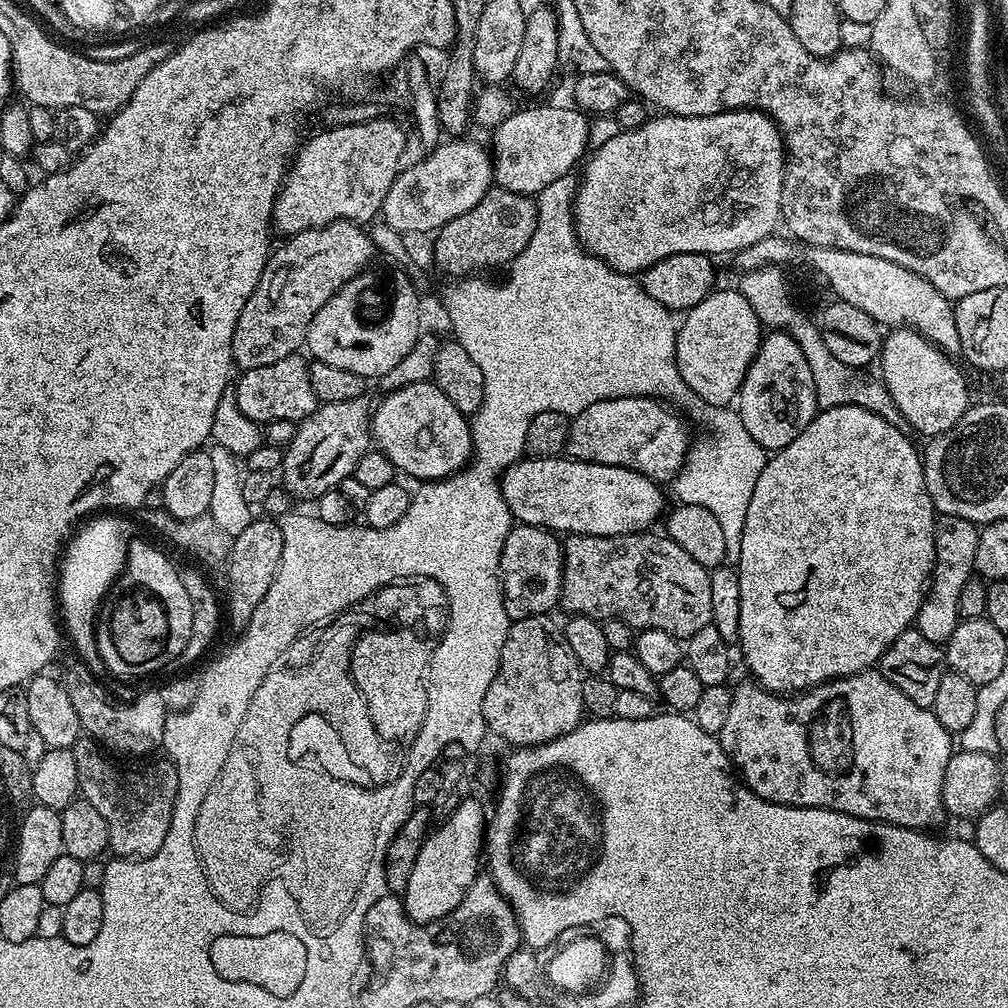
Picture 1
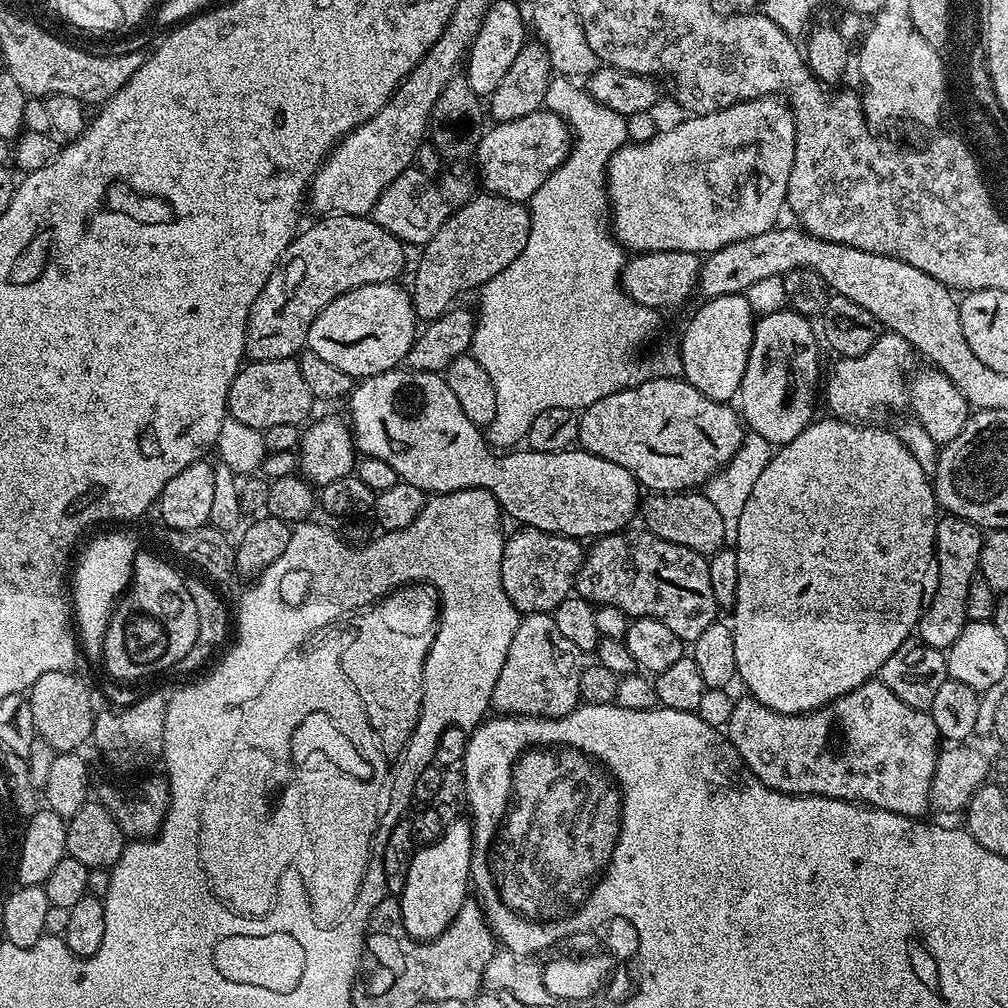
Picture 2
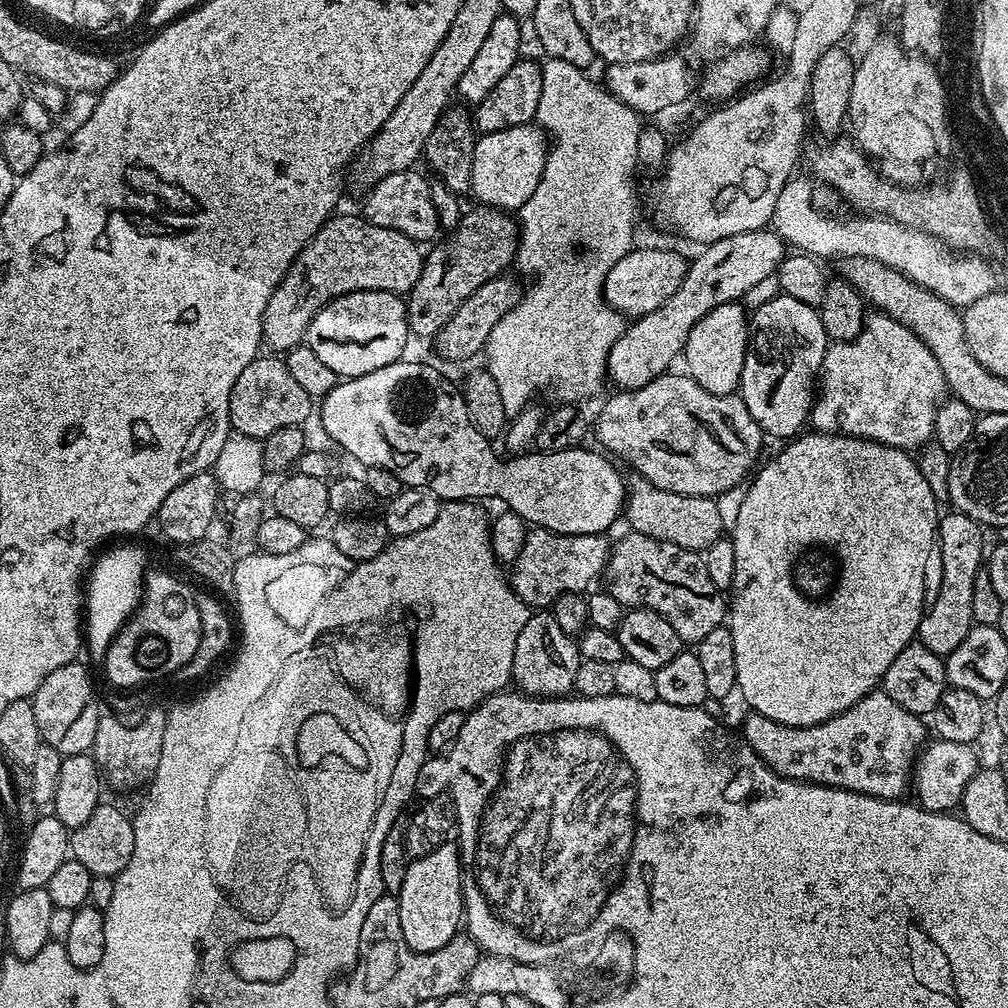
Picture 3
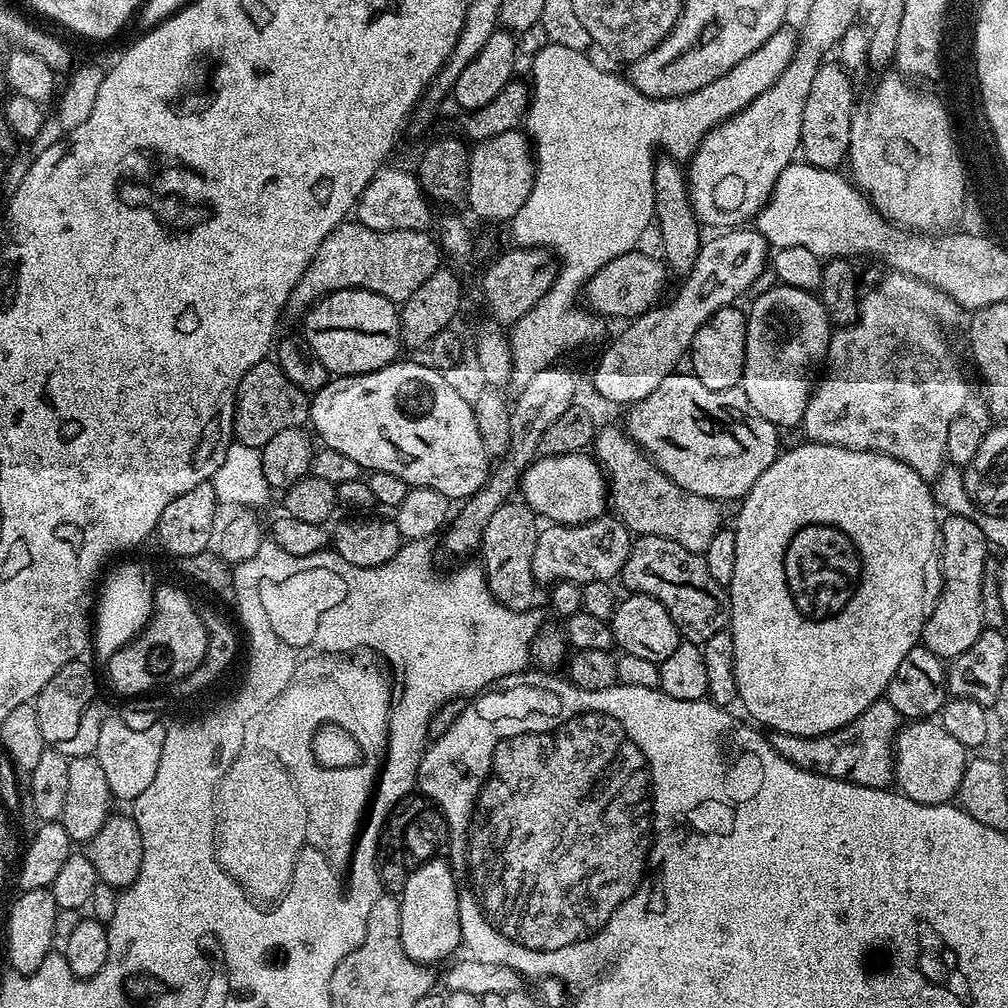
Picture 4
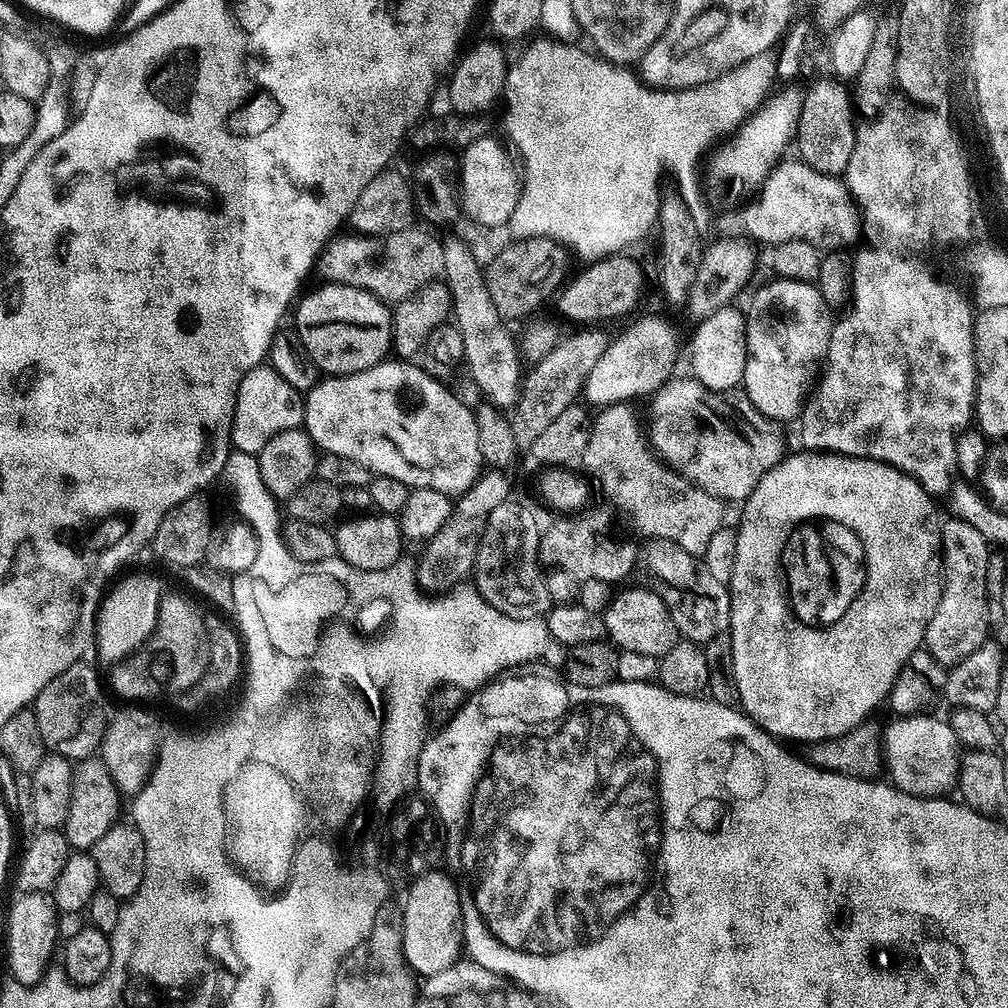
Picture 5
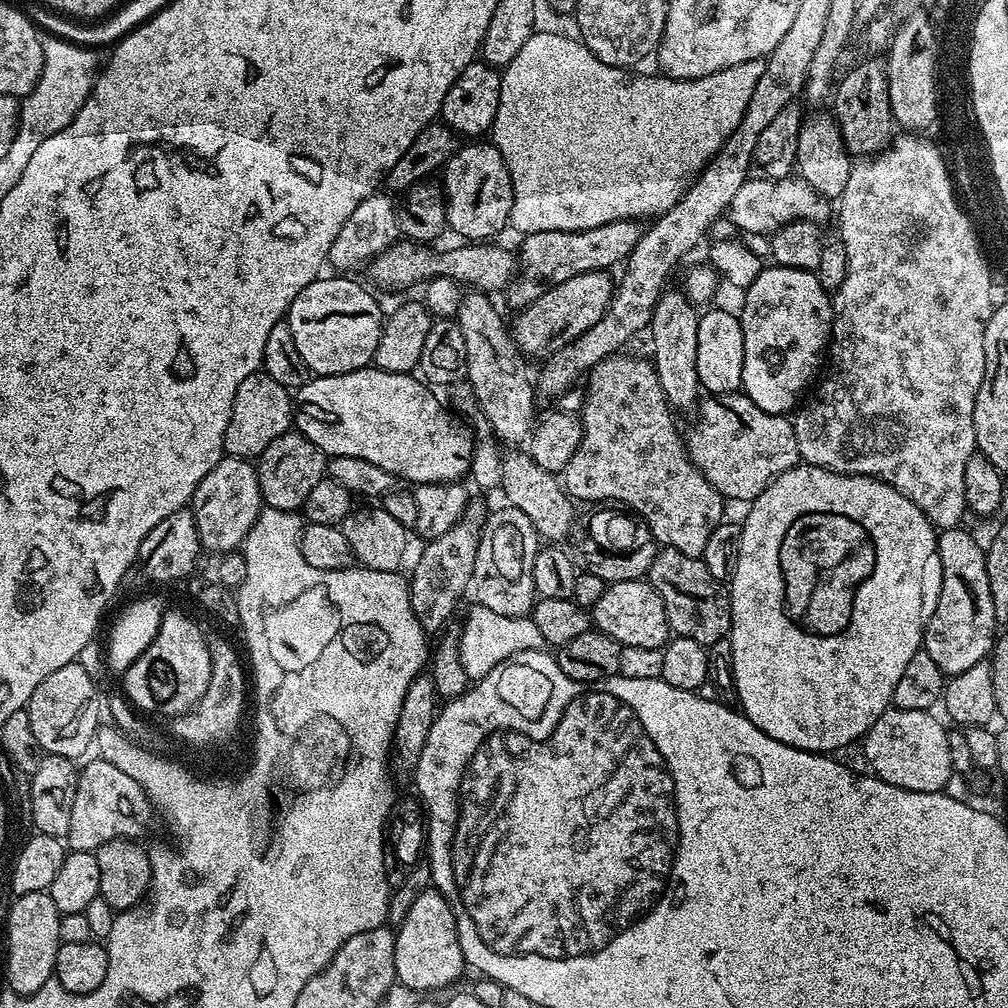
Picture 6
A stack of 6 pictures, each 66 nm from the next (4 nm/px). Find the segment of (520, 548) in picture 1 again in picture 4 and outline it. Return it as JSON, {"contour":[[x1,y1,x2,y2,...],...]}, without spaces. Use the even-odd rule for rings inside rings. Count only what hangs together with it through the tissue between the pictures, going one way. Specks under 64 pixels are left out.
{"contour":[[612,514,585,524,549,523,544,527,539,529,532,560,532,576,541,586,551,586,558,580,569,580,581,586,595,580,615,581,632,553,633,533]]}

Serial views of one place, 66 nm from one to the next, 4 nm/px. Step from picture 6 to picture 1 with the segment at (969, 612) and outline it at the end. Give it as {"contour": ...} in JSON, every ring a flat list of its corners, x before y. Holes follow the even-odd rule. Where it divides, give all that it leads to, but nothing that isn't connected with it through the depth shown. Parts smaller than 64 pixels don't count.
{"contour":[[940,516,934,530,934,550,936,565,932,567,932,579,924,601,918,610,914,621,915,631,922,634,930,642,947,645,950,634,954,634,957,624,962,617,958,610,958,598,962,594,962,586,974,575,974,554,978,550,978,534,980,528,971,524,966,518,957,516]]}

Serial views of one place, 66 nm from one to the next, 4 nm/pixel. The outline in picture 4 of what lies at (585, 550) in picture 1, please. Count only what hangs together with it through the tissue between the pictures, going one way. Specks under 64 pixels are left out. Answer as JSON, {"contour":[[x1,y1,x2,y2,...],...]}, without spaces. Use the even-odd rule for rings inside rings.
{"contour":[[642,536,633,543,630,558,619,575,621,581,632,594,649,596,662,606,674,618,681,637,689,644,703,646,714,634,729,627,732,605,728,602,728,590,725,585,714,582,710,570,706,570,703,555,670,542,670,538,661,536]]}

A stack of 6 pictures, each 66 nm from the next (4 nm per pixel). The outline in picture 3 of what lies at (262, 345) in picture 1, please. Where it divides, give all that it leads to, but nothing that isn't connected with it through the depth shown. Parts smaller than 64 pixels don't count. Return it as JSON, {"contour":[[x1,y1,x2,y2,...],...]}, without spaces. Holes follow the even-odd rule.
{"contour":[[333,215,310,238,310,242,294,258,291,268,284,276,284,281,270,294,270,302,266,302,264,321,262,322,263,343,268,344,273,353,286,354,307,337,308,327,318,310,325,308,331,300,345,296,351,292,395,292,407,294,411,292,414,282,418,282,418,274,422,274,425,253,421,245,398,230,390,230,382,226,374,226,365,220,363,215]]}

